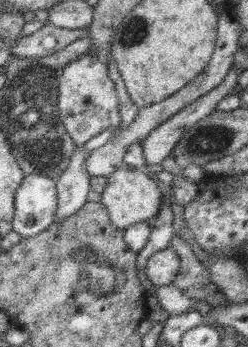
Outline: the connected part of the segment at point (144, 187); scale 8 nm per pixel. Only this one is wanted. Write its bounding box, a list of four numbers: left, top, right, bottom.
[101,165,162,230]

